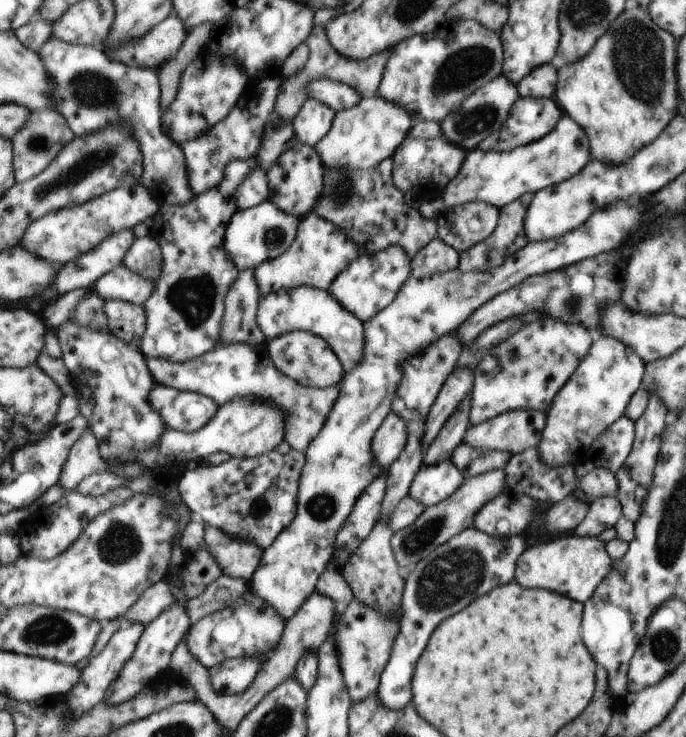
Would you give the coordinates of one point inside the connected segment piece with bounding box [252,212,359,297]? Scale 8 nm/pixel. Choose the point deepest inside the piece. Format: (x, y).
(320, 250)

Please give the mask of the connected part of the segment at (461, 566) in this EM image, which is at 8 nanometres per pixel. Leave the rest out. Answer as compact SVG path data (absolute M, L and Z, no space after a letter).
M469 526L415 563L404 579L400 602L403 624L398 624L399 640L394 640L395 648L390 650L391 664L387 664L383 680L378 680L379 692L375 692L384 707L399 710L411 704L412 674L429 635L443 619L461 611L478 596L511 582L517 560L526 547L524 535L495 537Z

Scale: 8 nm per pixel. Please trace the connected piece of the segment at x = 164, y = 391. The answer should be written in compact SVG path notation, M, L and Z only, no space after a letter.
M157 384L150 391L148 401L159 412L167 428L184 433L198 431L219 411L211 397Z

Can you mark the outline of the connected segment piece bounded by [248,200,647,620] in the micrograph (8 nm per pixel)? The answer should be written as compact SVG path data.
M619 200L619 202L611 204L611 208L601 208L599 212L595 212L595 216L591 214L591 220L587 220L587 224L583 224L583 228L577 228L575 232L569 232L567 236L525 243L523 248L517 249L512 255L509 255L497 268L485 272L467 272L467 274L463 274L463 271L457 268L435 273L422 279L409 275L406 282L402 284L401 290L398 291L397 298L373 318L363 322L365 338L362 358L351 370L342 374L341 380L337 384L340 388L339 396L332 407L331 416L328 416L319 440L315 440L315 444L309 444L307 452L304 452L305 462L298 480L294 517L289 526L283 527L273 542L262 550L261 563L250 579L248 589L257 594L261 600L266 601L283 620L293 617L307 598L313 594L319 574L323 572L333 556L337 534L345 526L345 520L349 518L354 504L362 492L384 472L376 463L374 454L369 448L371 436L374 436L374 432L385 422L386 416L392 410L397 382L402 376L399 366L409 354L416 355L435 339L455 331L483 303L493 299L499 292L513 288L516 284L521 283L521 280L563 268L580 260L597 256L599 252L609 252L609 250L621 246L627 240L627 236L639 226L641 216L645 216L643 212L647 212L647 210L641 202L629 204L629 202Z

